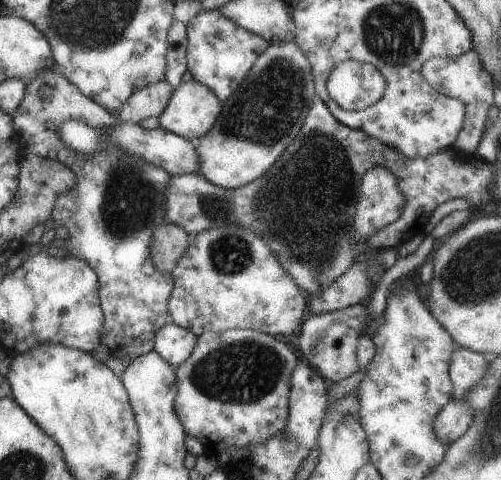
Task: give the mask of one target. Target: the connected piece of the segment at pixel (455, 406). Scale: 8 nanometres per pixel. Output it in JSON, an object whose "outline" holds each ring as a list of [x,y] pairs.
{"outline":[[[452,398],[436,415],[433,435],[445,445],[449,445],[466,432],[472,419],[471,408],[463,400]]]}

